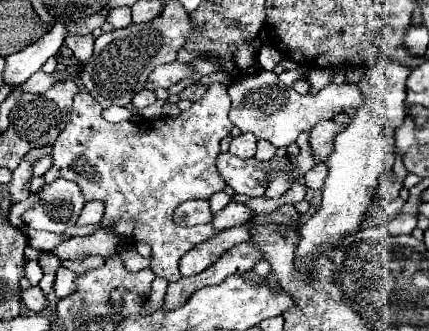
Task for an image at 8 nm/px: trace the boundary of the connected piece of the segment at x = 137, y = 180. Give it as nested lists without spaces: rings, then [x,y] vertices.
[[[212,83],[206,95],[178,117],[162,117],[158,125],[154,121],[122,121],[114,125],[102,119],[98,101],[90,93],[80,91],[74,95],[70,123],[54,143],[54,165],[44,179],[46,183],[56,177],[70,179],[82,189],[86,201],[102,201],[104,215],[100,227],[120,237],[148,243],[152,250],[150,268],[156,277],[178,281],[182,277],[178,271],[180,257],[218,233],[214,225],[178,227],[172,215],[182,201],[210,197],[226,189],[226,181],[222,181],[216,167],[216,157],[220,141],[234,127],[228,111],[228,87]]]

